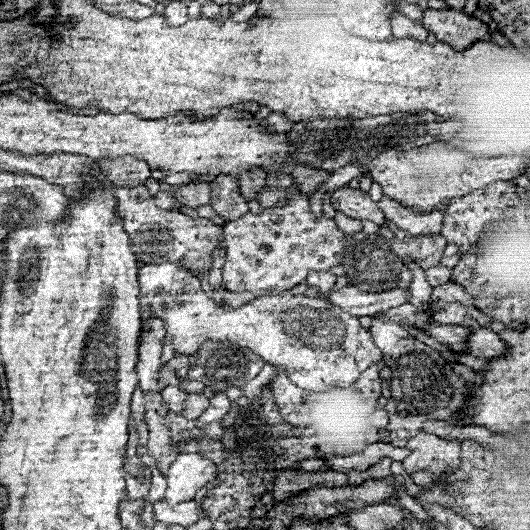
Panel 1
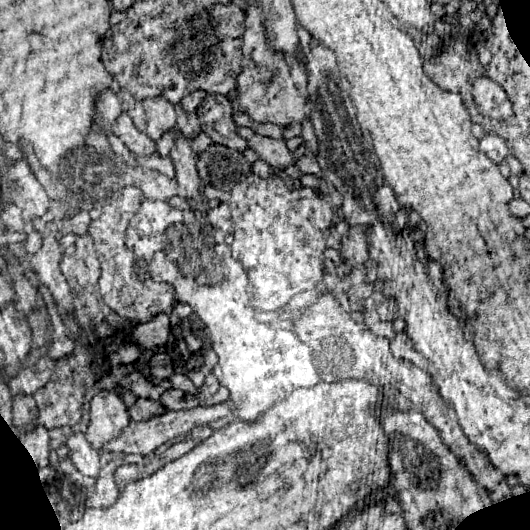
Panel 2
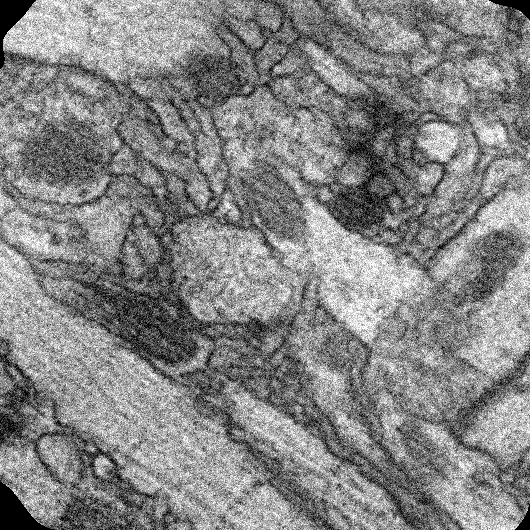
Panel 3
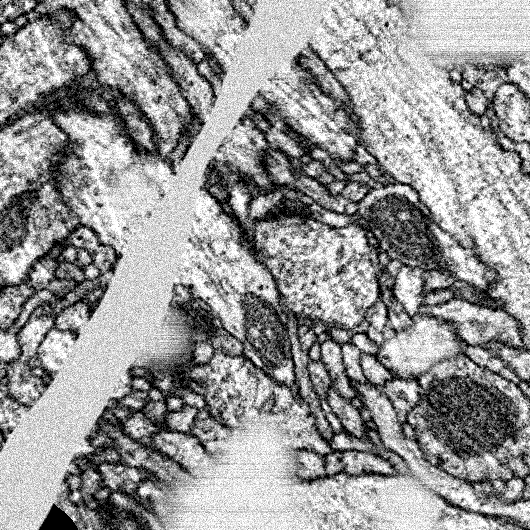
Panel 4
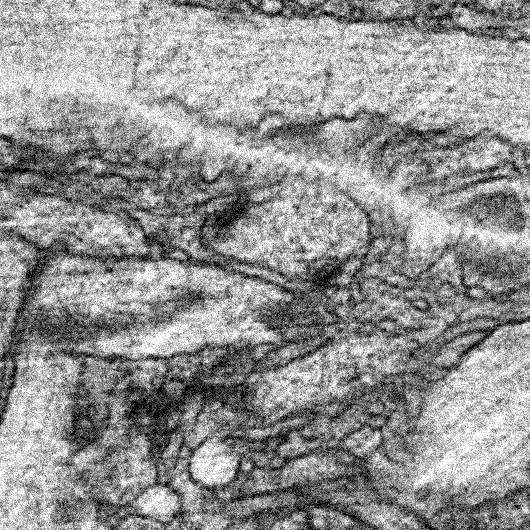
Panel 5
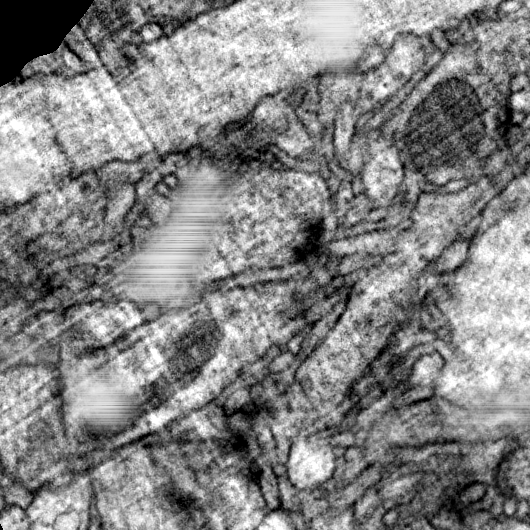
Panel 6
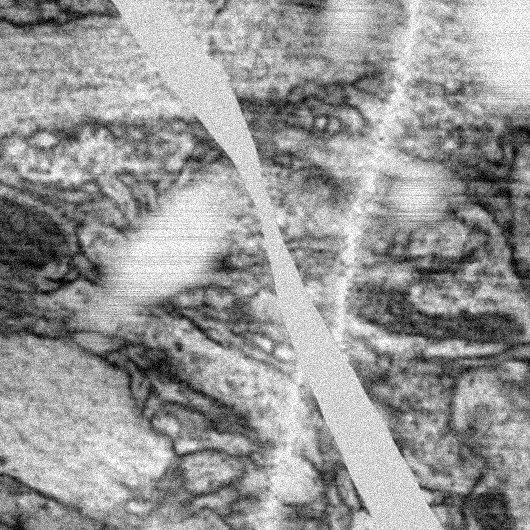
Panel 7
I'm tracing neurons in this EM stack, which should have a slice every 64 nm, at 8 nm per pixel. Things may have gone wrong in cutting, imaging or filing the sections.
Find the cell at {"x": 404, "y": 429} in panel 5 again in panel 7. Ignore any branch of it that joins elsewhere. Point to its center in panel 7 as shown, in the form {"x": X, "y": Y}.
{"x": 139, "y": 383}

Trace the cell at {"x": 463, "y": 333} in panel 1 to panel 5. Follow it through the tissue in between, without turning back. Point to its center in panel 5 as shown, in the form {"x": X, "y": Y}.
{"x": 404, "y": 313}

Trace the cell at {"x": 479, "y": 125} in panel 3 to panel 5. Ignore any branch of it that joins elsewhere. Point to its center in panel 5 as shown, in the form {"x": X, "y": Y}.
{"x": 162, "y": 503}

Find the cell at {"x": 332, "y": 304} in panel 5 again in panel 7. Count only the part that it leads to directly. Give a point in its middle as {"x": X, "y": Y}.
{"x": 222, "y": 299}

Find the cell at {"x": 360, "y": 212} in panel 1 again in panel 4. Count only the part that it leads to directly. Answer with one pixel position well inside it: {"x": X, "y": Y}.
{"x": 397, "y": 320}

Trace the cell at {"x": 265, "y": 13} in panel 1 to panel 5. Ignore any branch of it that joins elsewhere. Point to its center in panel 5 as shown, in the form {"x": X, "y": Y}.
{"x": 271, "y": 4}

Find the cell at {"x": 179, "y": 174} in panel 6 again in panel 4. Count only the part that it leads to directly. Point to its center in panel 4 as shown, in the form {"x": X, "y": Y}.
{"x": 356, "y": 192}

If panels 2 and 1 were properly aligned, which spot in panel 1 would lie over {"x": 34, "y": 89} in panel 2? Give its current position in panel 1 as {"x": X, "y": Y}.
{"x": 522, "y": 399}

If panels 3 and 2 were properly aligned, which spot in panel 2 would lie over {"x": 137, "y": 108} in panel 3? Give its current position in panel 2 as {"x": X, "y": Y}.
{"x": 135, "y": 109}

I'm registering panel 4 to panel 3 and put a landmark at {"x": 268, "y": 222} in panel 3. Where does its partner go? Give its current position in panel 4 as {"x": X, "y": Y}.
{"x": 275, "y": 318}

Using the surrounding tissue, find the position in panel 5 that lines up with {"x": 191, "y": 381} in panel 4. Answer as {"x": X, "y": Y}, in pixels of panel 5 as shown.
{"x": 270, "y": 413}

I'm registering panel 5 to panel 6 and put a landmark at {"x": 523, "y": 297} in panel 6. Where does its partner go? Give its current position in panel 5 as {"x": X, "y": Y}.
{"x": 483, "y": 425}

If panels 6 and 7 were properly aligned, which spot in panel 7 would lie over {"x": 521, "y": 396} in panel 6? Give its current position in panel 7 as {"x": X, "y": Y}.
{"x": 102, "y": 499}

